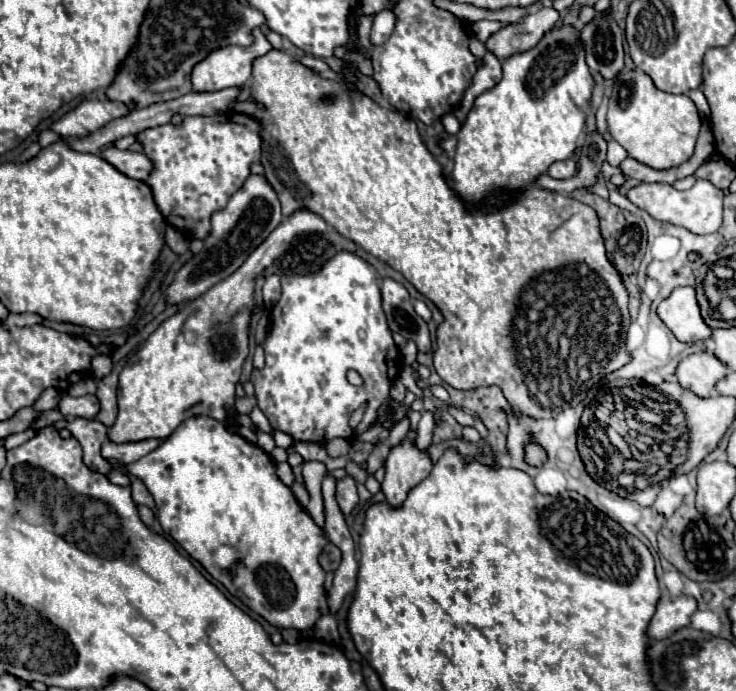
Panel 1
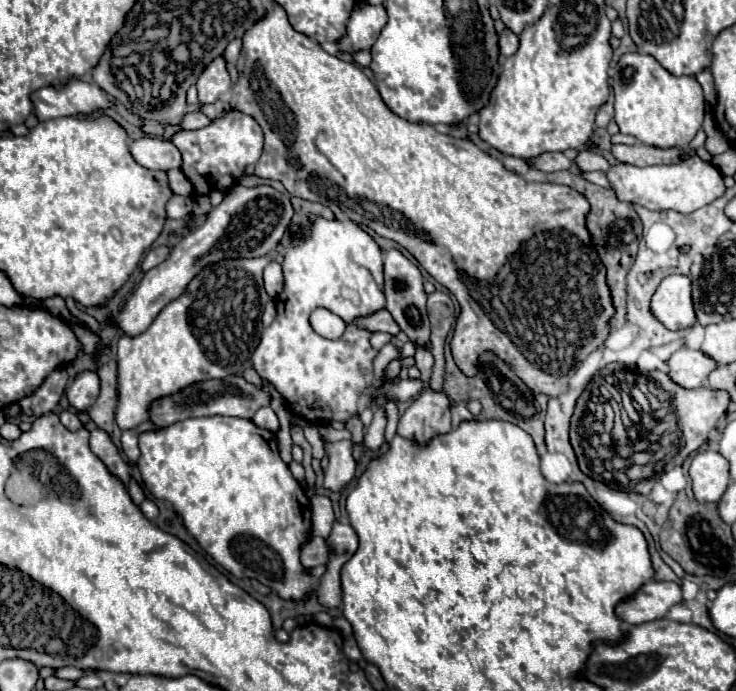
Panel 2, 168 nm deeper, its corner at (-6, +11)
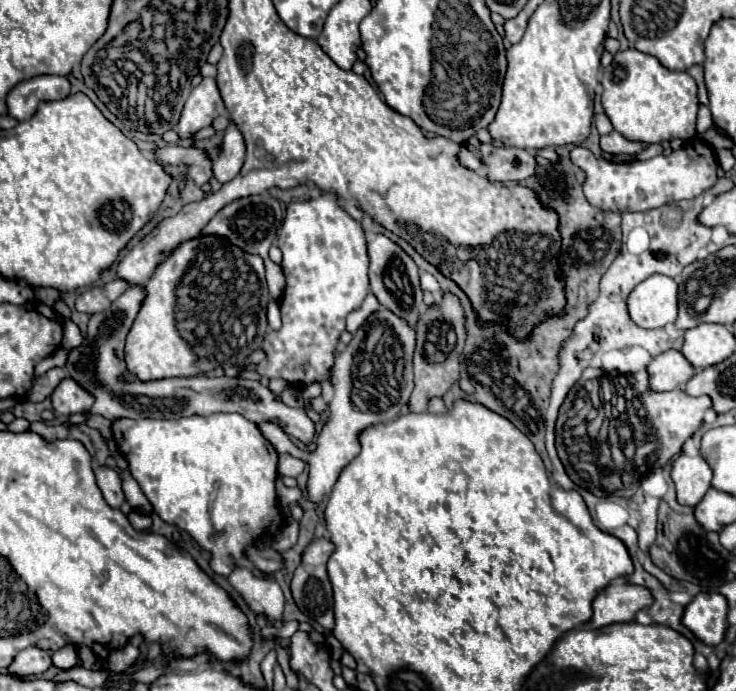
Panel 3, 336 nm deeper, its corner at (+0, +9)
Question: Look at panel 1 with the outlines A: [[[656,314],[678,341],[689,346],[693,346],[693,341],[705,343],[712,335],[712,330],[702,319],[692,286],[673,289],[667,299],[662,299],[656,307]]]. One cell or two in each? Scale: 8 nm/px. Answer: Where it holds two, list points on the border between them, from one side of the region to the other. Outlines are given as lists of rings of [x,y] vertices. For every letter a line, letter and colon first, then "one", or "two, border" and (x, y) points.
A: one

